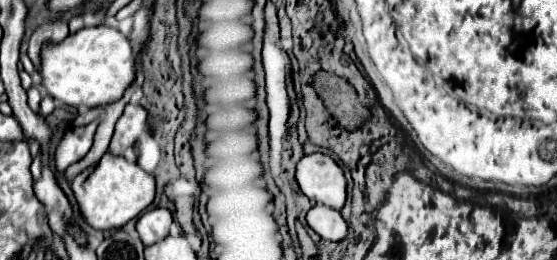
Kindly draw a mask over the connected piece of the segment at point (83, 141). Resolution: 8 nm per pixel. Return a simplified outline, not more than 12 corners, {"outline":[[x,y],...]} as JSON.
{"outline":[[97,121],[65,131],[55,167],[65,171],[93,145]]}

